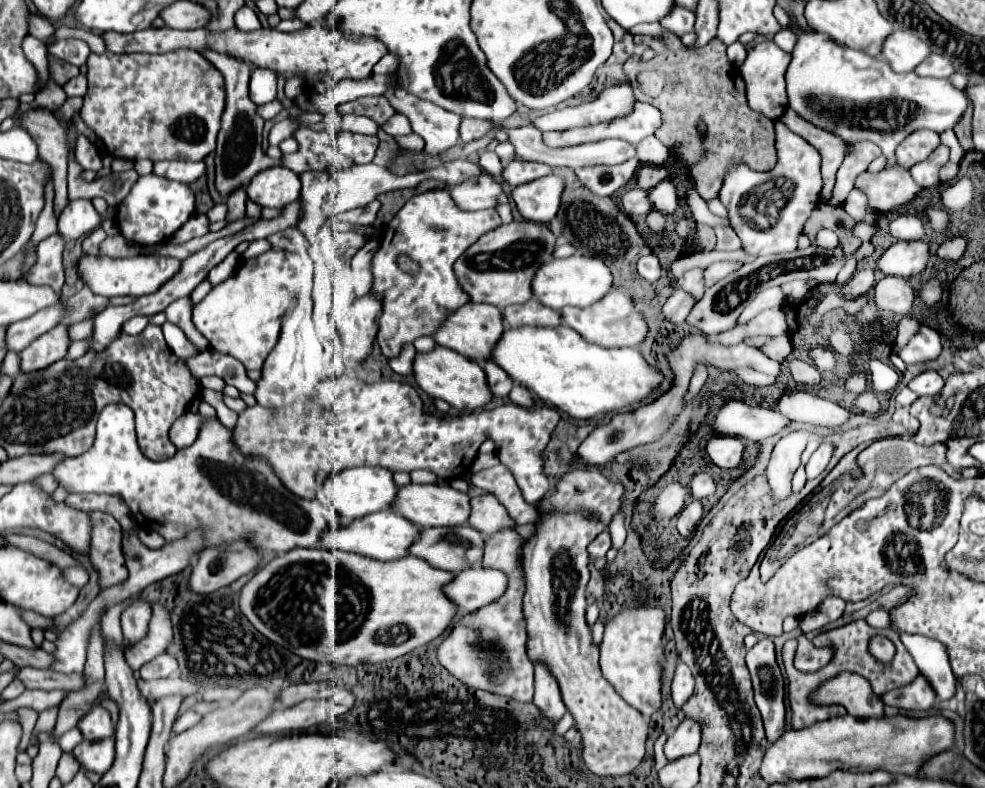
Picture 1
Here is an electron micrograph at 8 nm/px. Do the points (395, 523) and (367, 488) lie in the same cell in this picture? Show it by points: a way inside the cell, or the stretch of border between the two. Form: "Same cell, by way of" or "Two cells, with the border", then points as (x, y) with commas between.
Two cells, with the border (345, 523), (350, 523), (354, 520), (362, 519), (364, 516), (374, 515), (376, 512), (380, 512), (393, 507)

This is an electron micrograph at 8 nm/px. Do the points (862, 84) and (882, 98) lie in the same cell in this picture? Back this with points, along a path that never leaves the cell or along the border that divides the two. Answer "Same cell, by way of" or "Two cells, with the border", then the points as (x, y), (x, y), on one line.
Same cell, by way of (867, 93)

